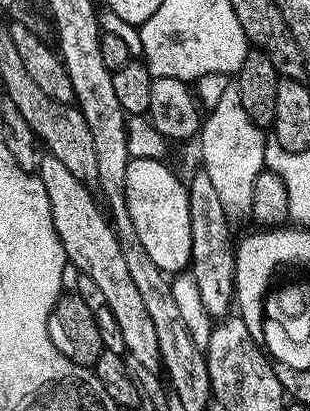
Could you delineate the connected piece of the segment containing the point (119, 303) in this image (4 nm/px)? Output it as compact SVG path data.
M48 154L44 155L41 159L39 175L45 187L45 197L48 198L53 207L53 225L61 239L66 261L72 267L74 264L78 268L76 270L78 273L89 276L91 282L95 282L95 286L99 286L99 290L103 290L103 298L107 302L107 306L111 306L111 314L115 314L115 322L119 322L119 328L125 342L125 352L129 356L139 358L139 362L143 362L143 366L156 369L161 360L156 327L152 324L151 316L147 312L147 304L143 302L139 288L135 286L134 279L131 278L131 272L127 270L126 259L123 256L123 250L120 249L120 242L110 217L106 215L103 208L103 213L101 213L100 206L93 201L93 196L89 193L91 191L90 185L85 184L79 178L75 178L75 174L71 174L71 170L67 170L67 166L63 166L63 162L59 162L59 158Z

